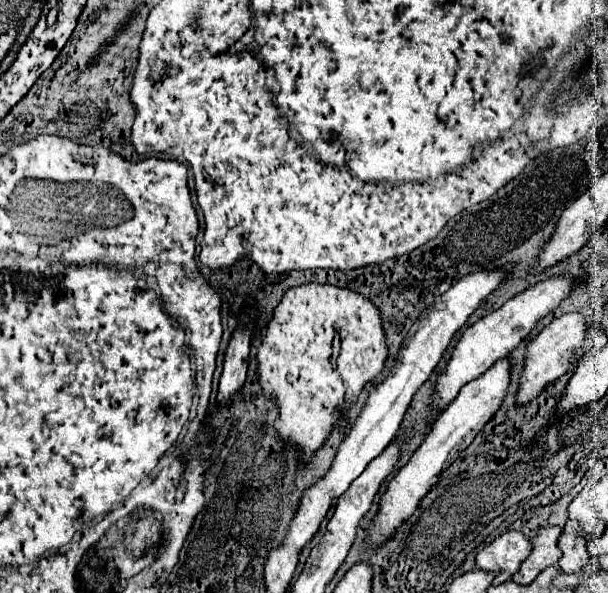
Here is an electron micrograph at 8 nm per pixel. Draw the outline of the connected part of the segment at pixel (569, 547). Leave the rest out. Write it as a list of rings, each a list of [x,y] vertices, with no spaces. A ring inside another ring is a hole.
[[[567,521],[565,529],[563,529],[563,535],[559,539],[559,547],[563,551],[563,557],[559,559],[559,567],[565,573],[583,571],[583,567],[591,559],[591,553],[587,549],[587,541],[583,537],[577,537],[575,531],[577,531],[577,523],[575,521]]]

